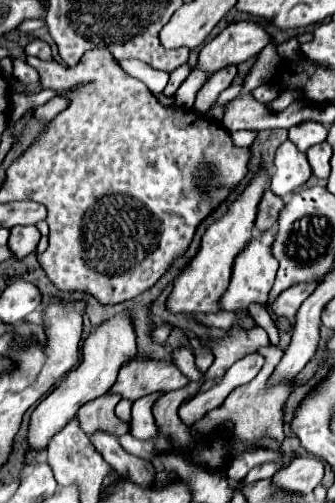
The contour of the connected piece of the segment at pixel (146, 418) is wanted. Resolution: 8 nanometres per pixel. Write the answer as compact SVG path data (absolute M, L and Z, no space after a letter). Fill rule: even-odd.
M159 393L147 395L143 399L137 399L133 403L133 413L131 413L131 435L141 435L141 439L157 439L157 447L159 449L167 449L169 441L159 439L159 431L151 413L151 405L155 403L155 399L159 397Z

